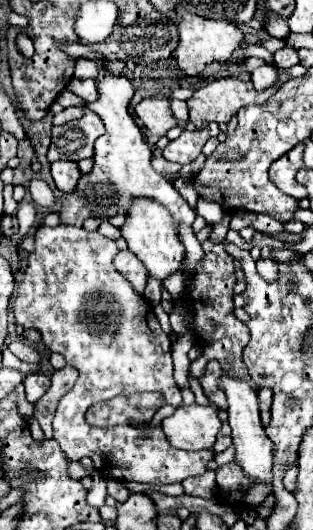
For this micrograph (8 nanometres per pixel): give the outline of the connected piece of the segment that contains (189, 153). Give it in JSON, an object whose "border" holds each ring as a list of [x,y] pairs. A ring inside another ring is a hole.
{"border":[[[208,127],[196,129],[196,131],[186,131],[184,129],[178,139],[174,139],[174,141],[170,141],[166,145],[162,155],[164,155],[164,159],[176,161],[180,165],[190,163],[190,161],[194,161],[200,155],[200,151],[202,151],[204,143],[208,141],[208,137],[210,137],[208,135]]]}

